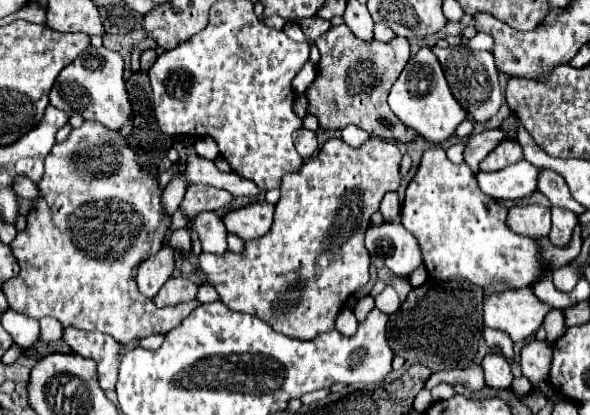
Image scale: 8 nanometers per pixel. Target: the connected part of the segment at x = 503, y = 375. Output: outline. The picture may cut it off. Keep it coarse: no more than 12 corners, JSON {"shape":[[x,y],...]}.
{"shape":[[488,353],[482,361],[486,385],[508,389],[514,379],[508,359]]}

